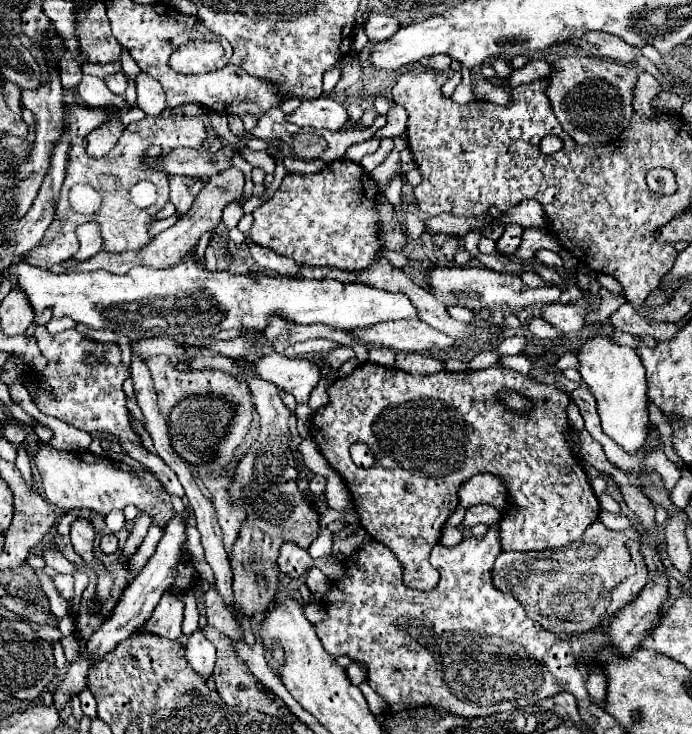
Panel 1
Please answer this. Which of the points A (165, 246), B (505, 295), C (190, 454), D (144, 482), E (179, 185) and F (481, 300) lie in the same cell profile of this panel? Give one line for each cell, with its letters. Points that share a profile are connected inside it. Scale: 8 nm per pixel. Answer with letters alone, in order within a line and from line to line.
A
B F
C
D
E

